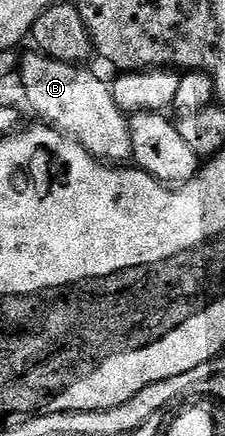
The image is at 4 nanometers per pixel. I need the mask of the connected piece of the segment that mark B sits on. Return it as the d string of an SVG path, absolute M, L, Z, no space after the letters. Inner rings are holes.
M29 49L19 59L19 76L25 99L44 126L71 137L106 165L128 164L133 157L129 120L125 112L115 105L112 86L89 69L85 65L55 61L36 49Z

